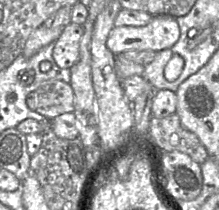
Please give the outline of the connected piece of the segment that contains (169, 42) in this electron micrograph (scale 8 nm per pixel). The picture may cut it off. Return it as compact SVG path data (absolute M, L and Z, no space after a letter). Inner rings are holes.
M153 16L145 26L113 27L106 40L107 48L114 54L124 51L154 51L171 48L179 39L180 29L175 17Z

